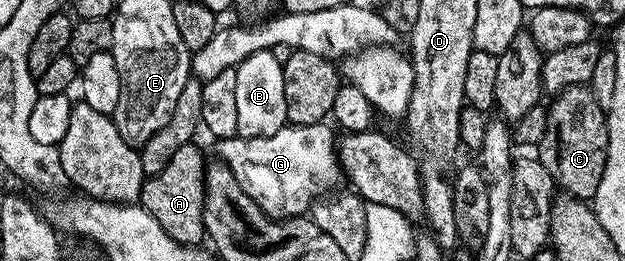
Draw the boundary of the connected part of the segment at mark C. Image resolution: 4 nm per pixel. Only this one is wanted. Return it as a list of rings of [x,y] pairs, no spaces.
[[[564,87],[552,96],[553,104],[548,104],[547,133],[539,145],[540,166],[546,175],[553,179],[558,188],[572,198],[592,200],[598,191],[599,181],[607,161],[609,144],[609,120],[606,108],[595,101],[592,87]]]

